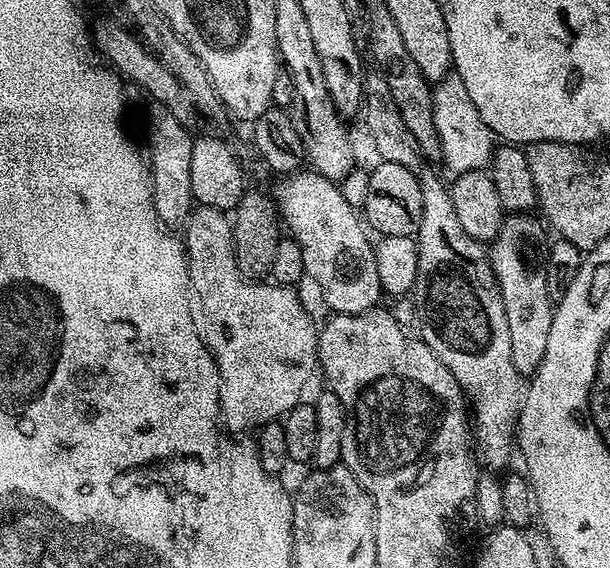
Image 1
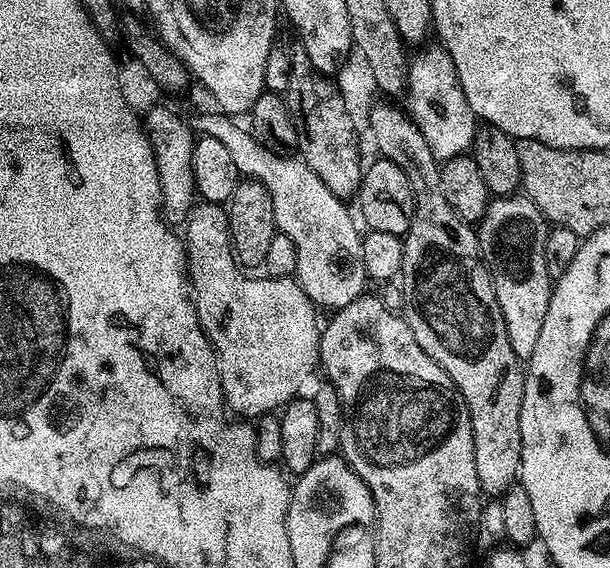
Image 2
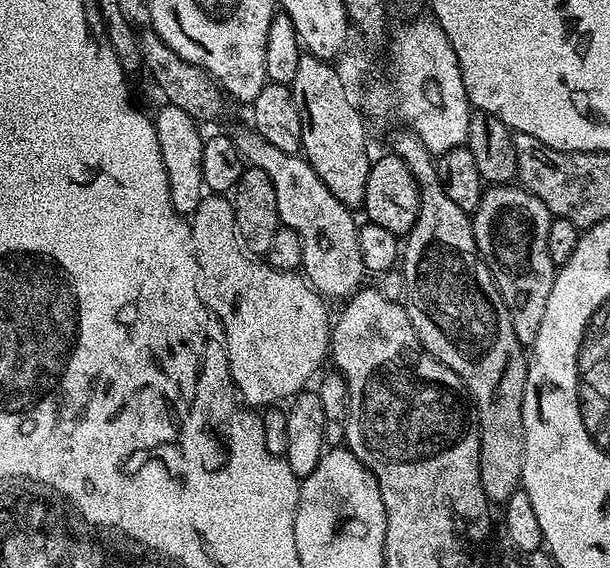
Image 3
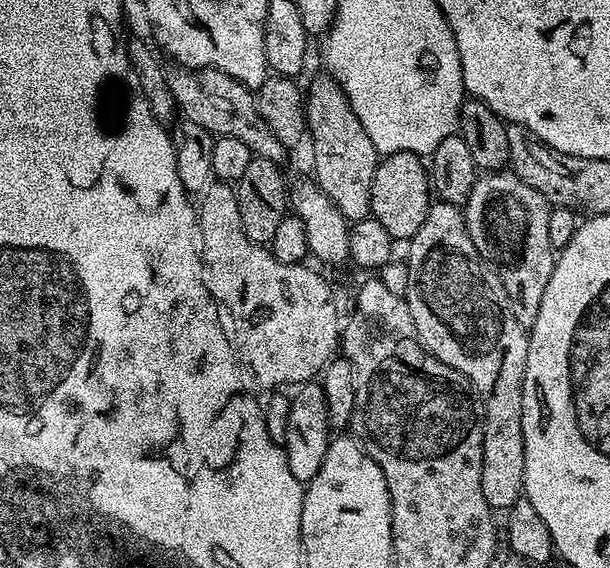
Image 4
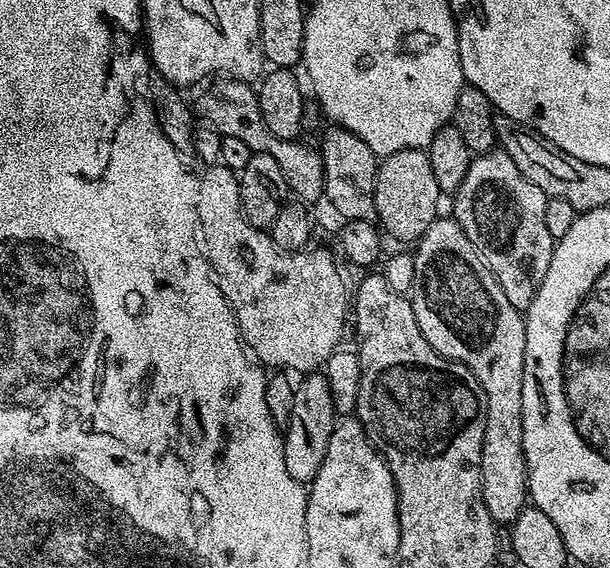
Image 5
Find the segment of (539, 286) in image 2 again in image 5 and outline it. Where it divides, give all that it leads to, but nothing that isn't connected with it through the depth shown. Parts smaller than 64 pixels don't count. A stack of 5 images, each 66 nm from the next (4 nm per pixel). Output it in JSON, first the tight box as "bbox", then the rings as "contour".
{"bbox":[451,150,554,310],"contour":[[[503,150],[473,155],[470,170],[462,178],[462,186],[454,194],[451,215],[466,238],[476,247],[484,265],[494,274],[502,294],[510,298],[510,306],[527,310],[546,270],[554,247],[554,239],[546,230],[546,202],[550,199],[514,166],[514,158]]]}

